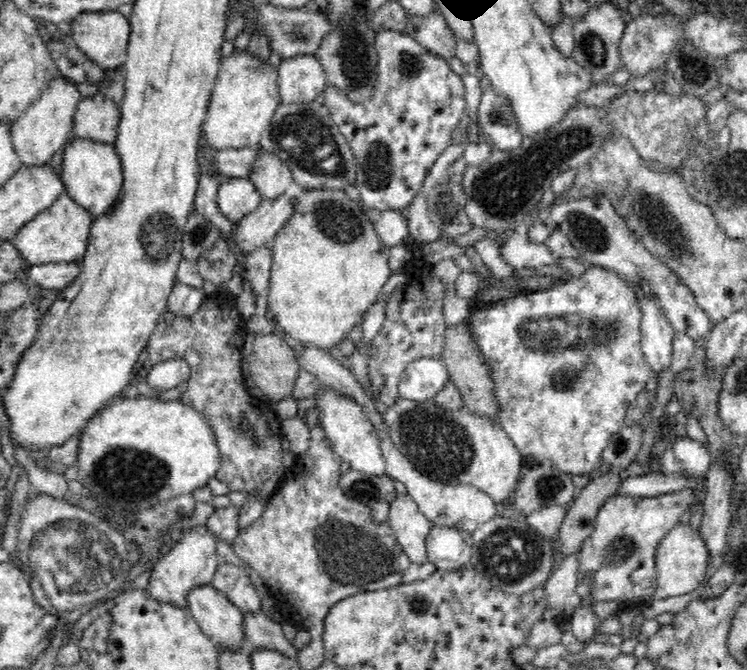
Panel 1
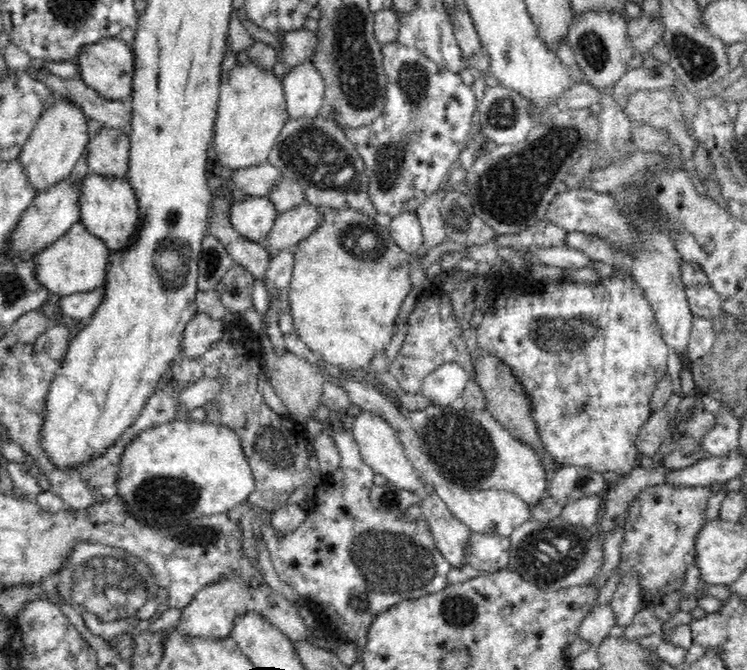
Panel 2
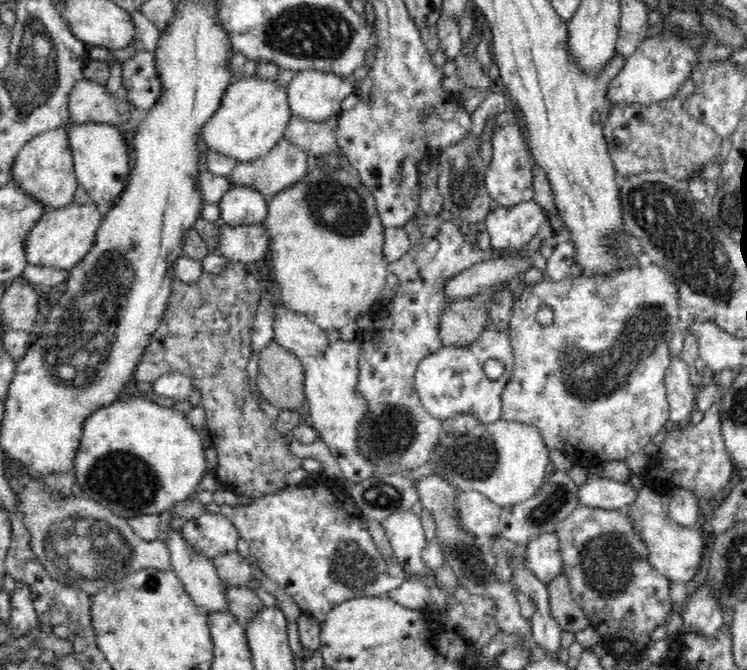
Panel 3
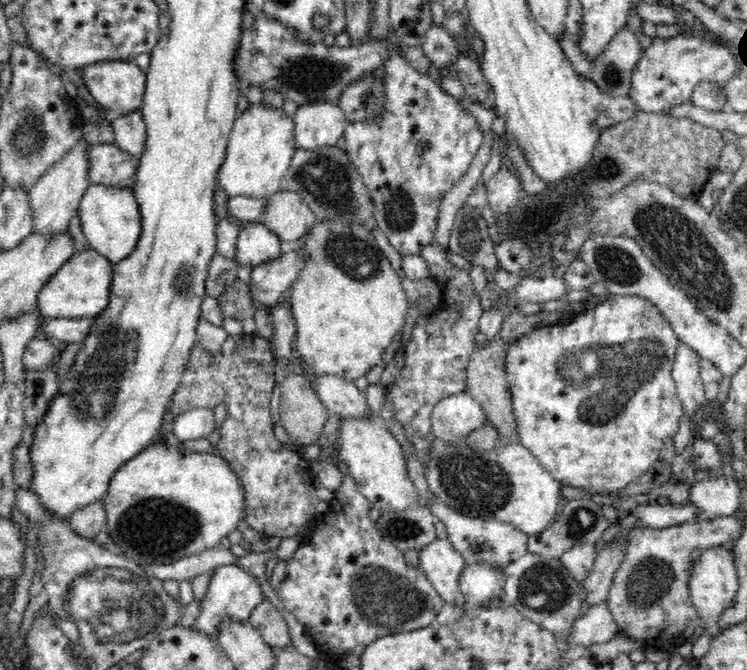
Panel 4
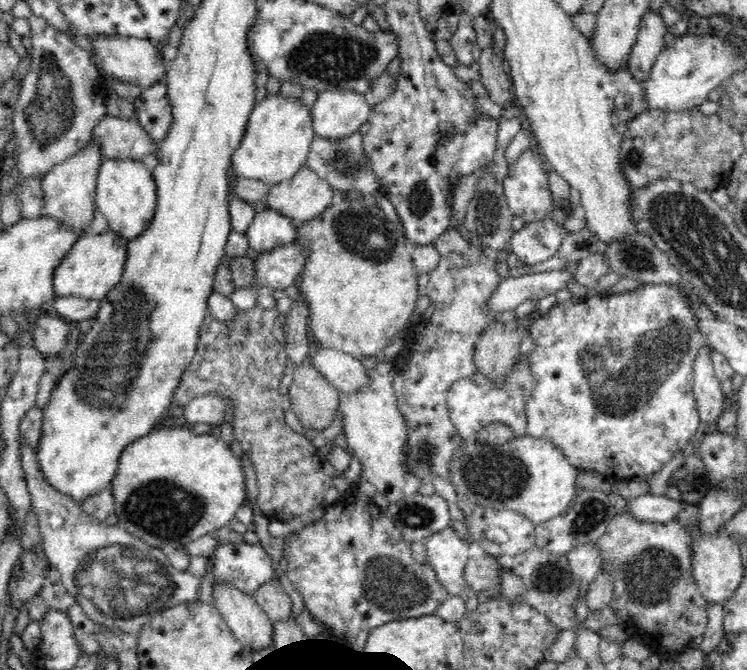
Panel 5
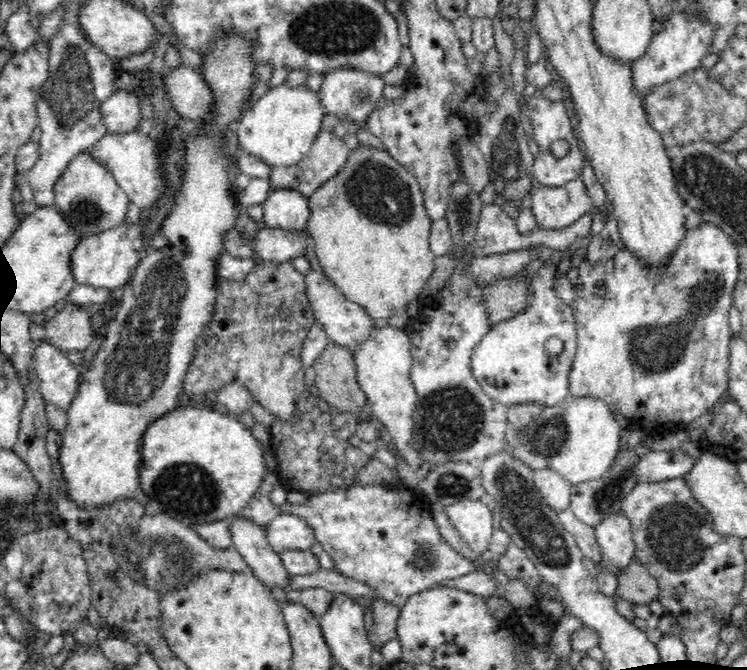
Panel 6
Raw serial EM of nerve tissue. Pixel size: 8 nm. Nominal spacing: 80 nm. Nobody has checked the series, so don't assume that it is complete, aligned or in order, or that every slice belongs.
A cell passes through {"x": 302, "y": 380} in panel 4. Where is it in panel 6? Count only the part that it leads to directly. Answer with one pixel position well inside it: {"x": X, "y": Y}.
{"x": 335, "y": 372}

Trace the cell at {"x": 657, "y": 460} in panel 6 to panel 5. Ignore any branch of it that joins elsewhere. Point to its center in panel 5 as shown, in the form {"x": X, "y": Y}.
{"x": 652, "y": 508}

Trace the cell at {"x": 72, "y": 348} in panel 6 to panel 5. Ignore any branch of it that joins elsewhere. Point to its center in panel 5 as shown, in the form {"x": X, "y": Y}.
{"x": 51, "y": 334}

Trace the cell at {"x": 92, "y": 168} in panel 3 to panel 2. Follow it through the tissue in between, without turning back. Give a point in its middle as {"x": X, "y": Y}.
{"x": 110, "y": 211}

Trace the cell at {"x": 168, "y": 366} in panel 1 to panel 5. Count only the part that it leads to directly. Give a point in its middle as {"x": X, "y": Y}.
{"x": 210, "y": 409}

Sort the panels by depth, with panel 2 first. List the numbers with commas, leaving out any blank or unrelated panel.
2, 1, 4, 5, 3, 6

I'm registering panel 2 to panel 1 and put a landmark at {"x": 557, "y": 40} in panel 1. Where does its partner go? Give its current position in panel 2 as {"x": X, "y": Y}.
{"x": 554, "y": 37}

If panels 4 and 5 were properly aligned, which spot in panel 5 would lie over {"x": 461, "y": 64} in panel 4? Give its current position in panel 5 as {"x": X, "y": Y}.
{"x": 487, "y": 52}

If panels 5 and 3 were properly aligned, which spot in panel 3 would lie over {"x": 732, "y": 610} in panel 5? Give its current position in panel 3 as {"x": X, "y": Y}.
{"x": 697, "y": 600}

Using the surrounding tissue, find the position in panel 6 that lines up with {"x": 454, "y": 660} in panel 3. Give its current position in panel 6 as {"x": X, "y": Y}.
{"x": 539, "y": 641}

